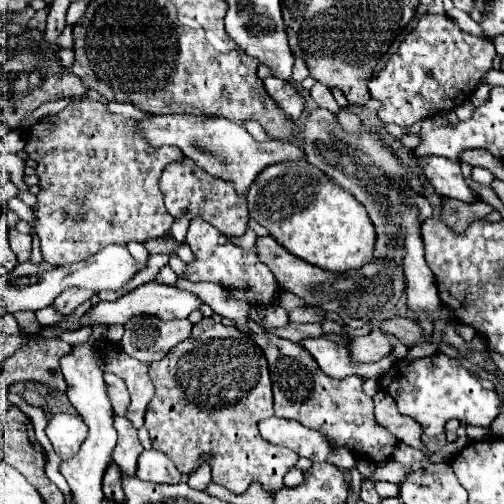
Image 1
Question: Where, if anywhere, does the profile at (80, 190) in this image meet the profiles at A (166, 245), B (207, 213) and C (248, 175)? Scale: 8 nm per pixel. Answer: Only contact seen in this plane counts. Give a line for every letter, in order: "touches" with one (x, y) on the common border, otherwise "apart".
A: touches (155, 237)
B: touches (160, 188)
C: touches (157, 146)

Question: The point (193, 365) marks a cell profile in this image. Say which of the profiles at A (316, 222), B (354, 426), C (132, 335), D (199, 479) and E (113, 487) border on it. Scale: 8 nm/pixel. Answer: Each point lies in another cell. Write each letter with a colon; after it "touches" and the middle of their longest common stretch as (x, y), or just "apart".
A: apart
B: touches (268, 371)
C: touches (173, 347)
D: touches (210, 470)
E: apart

